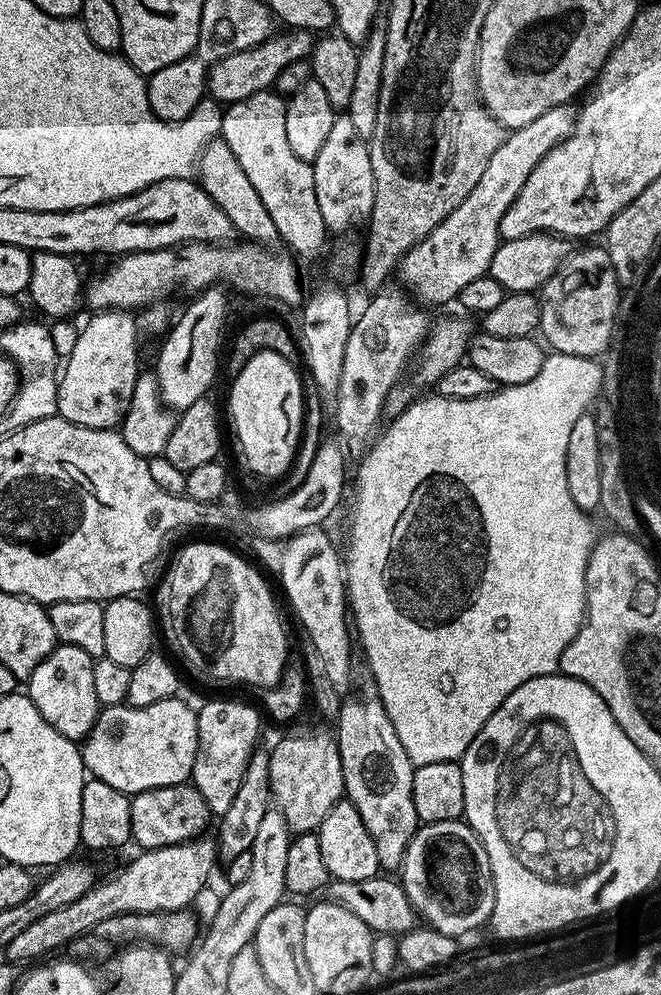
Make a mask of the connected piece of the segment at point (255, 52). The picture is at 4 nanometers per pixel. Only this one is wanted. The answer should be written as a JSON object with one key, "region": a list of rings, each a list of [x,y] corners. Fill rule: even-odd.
{"region":[[[292,30],[286,34],[288,35],[273,36],[266,43],[252,47],[250,50],[236,51],[235,54],[220,59],[208,70],[207,93],[227,106],[273,87],[278,75],[287,65],[307,59],[313,50],[314,38],[311,33]]]}

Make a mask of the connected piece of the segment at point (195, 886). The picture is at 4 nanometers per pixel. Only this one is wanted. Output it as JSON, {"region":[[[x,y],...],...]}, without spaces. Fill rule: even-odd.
{"region":[[[204,839],[141,851],[141,856],[134,857],[116,876],[93,883],[92,888],[82,893],[77,900],[71,900],[61,908],[37,915],[33,924],[28,924],[14,939],[7,941],[7,959],[32,960],[63,944],[71,945],[81,936],[95,930],[106,918],[124,916],[128,912],[179,912],[187,909],[188,903],[203,890],[212,872],[214,844],[211,839]]]}

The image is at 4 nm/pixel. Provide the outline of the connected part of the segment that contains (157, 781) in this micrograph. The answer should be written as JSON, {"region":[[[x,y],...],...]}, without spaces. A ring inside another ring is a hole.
{"region":[[[181,698],[154,702],[154,706],[134,708],[127,703],[101,707],[100,717],[94,722],[90,734],[82,741],[85,769],[95,779],[114,786],[114,790],[135,794],[185,783],[192,775],[194,758],[198,750],[197,709]]]}

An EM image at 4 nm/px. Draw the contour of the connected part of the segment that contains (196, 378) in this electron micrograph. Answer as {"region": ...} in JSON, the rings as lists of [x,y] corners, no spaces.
{"region":[[[220,286],[204,289],[177,320],[175,317],[163,337],[164,345],[160,348],[154,371],[160,396],[173,410],[189,408],[194,402],[205,399],[216,380],[216,367],[220,364],[220,339],[224,336],[224,315],[228,312],[224,292],[225,289]]]}

